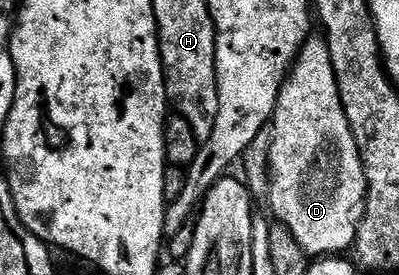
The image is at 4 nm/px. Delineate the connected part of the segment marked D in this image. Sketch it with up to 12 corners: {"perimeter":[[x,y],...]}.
{"perimeter":[[308,35],[269,125],[274,219],[354,245],[367,179],[329,46]]}

